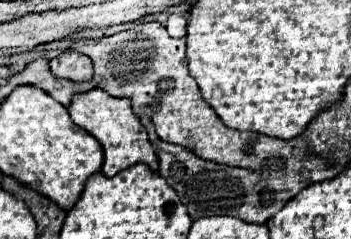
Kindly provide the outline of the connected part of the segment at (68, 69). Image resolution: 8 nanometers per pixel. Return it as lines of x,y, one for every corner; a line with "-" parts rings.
77,50
63,52
59,58
49,62
49,68
51,68
51,74
55,74
55,78
65,78
73,82
85,82
93,78
91,60

